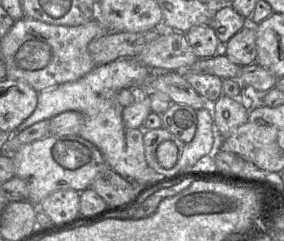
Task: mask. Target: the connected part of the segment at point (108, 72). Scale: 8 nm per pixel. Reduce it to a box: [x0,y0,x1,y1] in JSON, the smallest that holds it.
[16,58,158,178]

